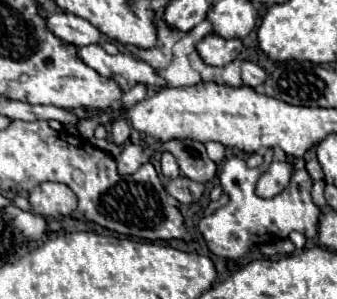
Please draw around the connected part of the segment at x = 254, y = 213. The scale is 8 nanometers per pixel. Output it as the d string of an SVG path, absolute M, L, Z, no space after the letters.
M267 149L265 163L255 169L247 167L245 161L239 157L231 157L223 163L219 172L219 181L225 195L229 195L229 203L217 209L213 215L203 217L199 221L199 231L211 253L237 261L245 257L253 245L259 247L275 239L285 239L291 231L299 231L307 239L313 239L317 235L317 219L321 209L311 201L313 179L305 169L295 171L295 175L291 177L291 185L277 197L263 199L255 195L255 183L261 177L261 173L267 169L271 155L273 151Z

